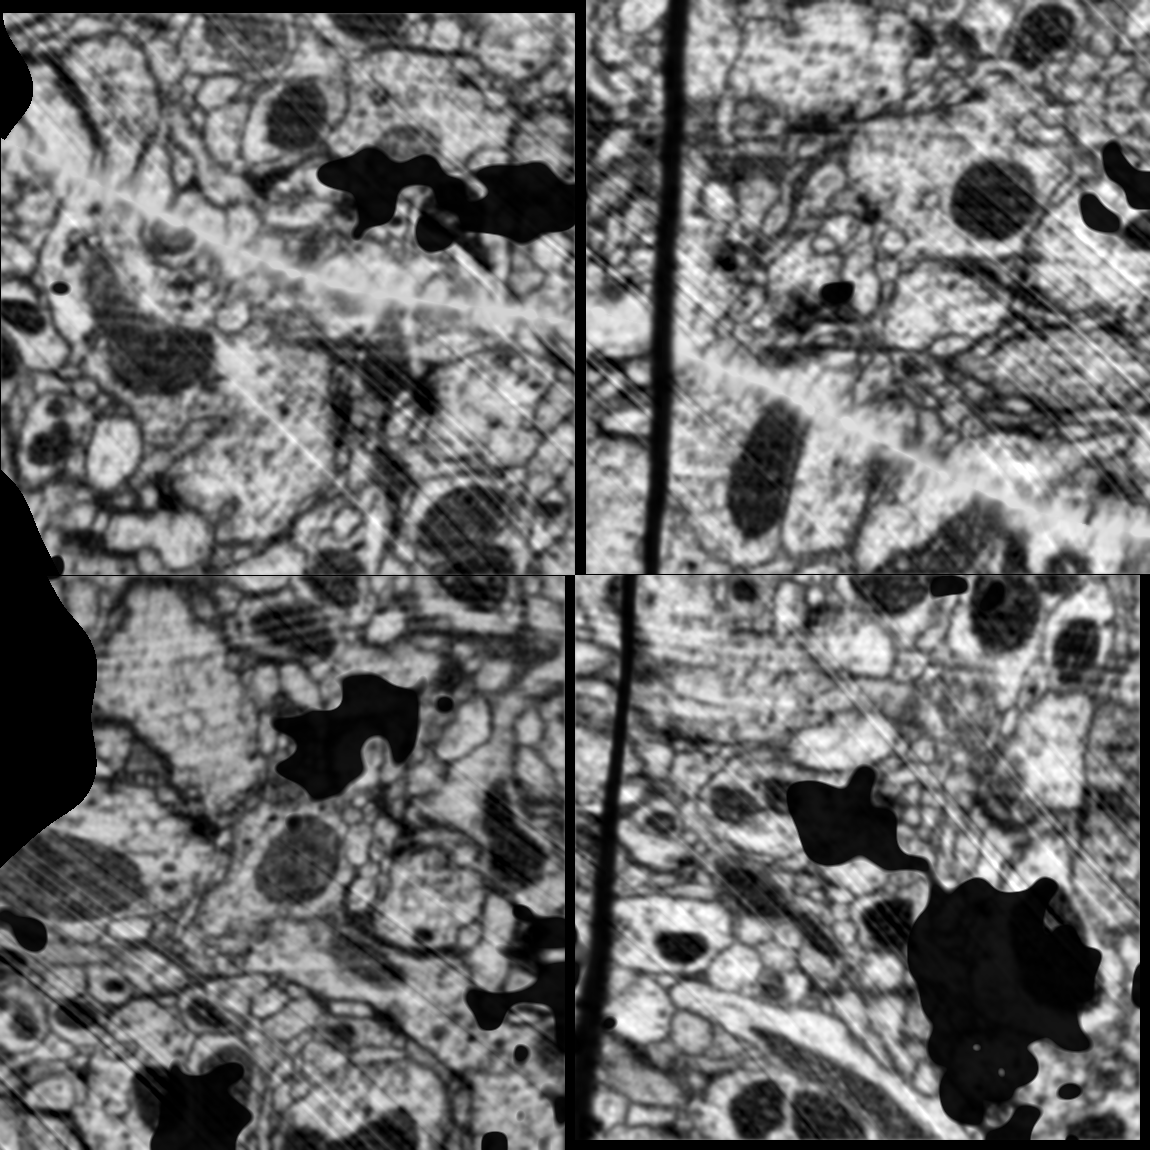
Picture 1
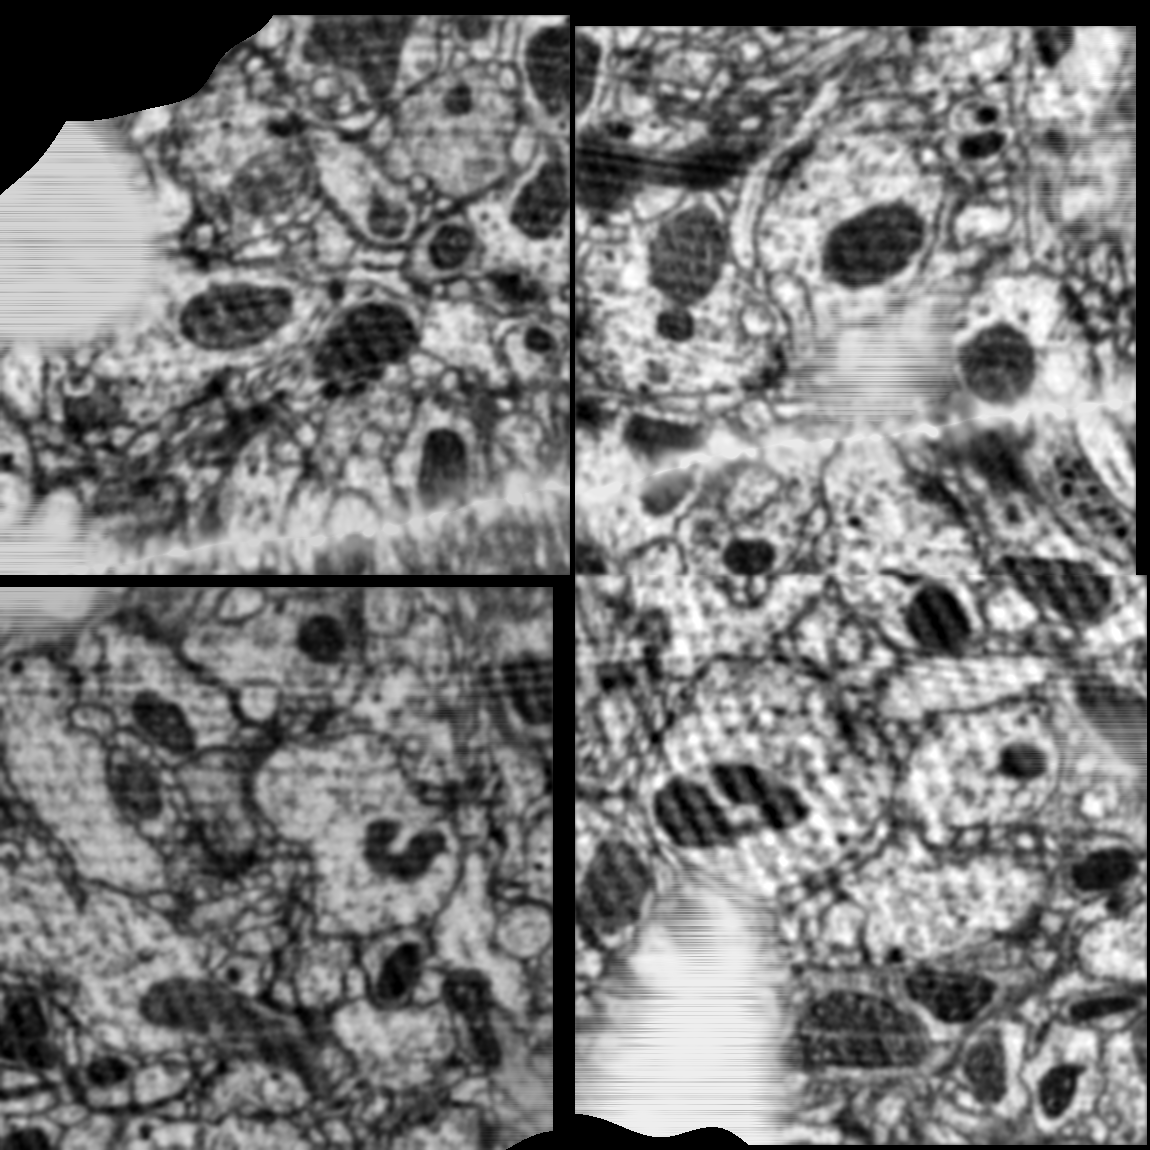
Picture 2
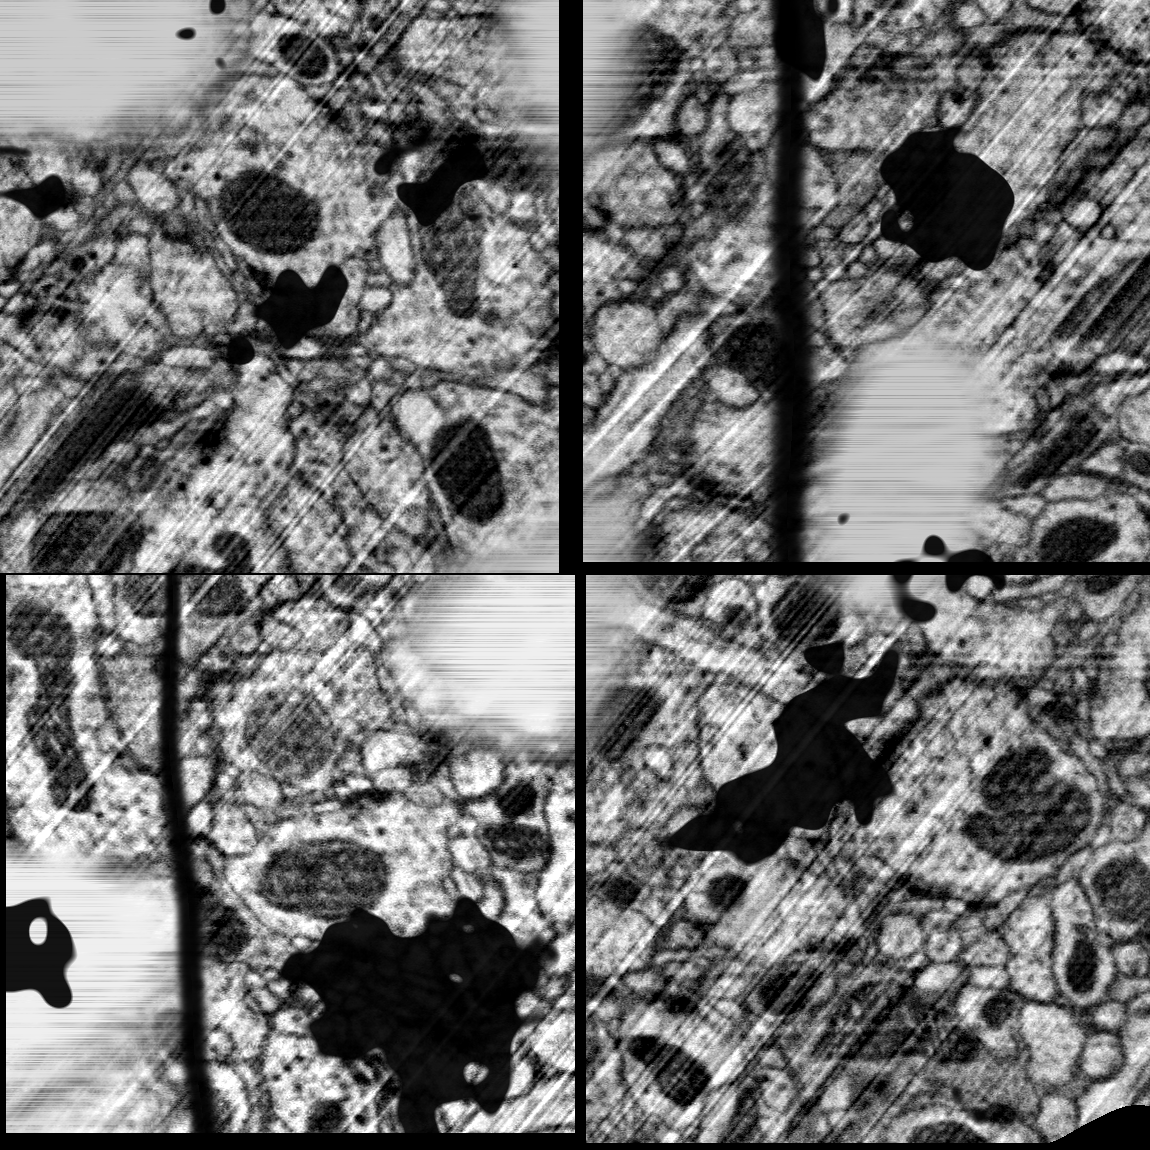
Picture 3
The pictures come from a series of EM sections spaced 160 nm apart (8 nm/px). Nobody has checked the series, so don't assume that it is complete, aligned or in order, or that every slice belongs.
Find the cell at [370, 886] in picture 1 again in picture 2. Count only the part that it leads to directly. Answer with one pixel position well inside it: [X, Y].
[240, 975]

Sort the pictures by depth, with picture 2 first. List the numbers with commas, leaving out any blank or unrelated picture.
2, 3, 1

